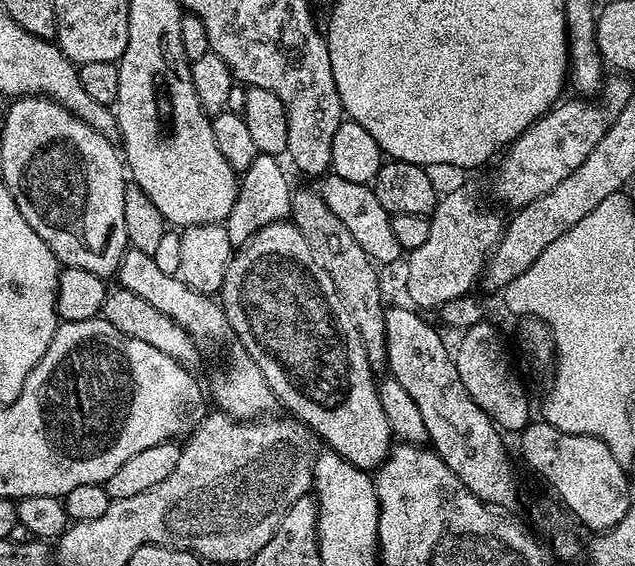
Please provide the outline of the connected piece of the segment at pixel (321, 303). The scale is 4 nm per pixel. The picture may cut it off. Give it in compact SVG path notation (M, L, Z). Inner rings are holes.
M291 221L266 225L245 246L239 248L233 254L232 262L228 264L226 269L224 283L220 286L218 299L223 306L224 316L228 319L231 334L233 336L236 334L237 341L241 343L239 346L252 358L254 365L258 365L258 369L262 369L262 377L266 377L266 385L270 385L270 389L275 393L277 404L281 408L284 406L288 410L285 412L289 416L299 419L301 423L305 423L314 432L317 440L324 442L325 439L328 442L325 444L335 451L337 455L341 455L346 462L352 463L367 472L379 468L394 446L394 436L390 429L390 421L386 421L386 412L382 410L377 380L374 378L374 372L370 365L367 364L366 351L363 349L363 343L359 339L358 329L355 328L349 313L347 313L345 306L342 305L341 298L338 297L338 292L334 289L334 284L330 281L329 274L315 259L314 253L310 251L310 246L306 245L305 238L302 237Z

